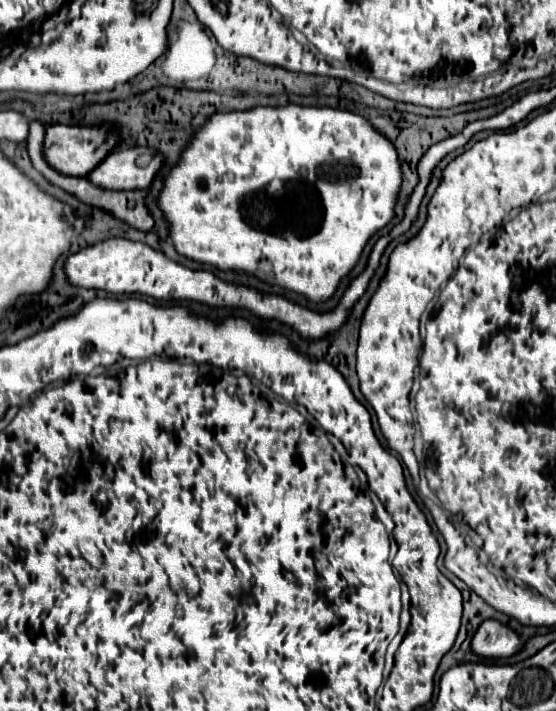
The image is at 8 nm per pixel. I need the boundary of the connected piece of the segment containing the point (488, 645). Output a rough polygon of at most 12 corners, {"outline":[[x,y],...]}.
{"outline":[[484,620],[472,650],[484,658],[508,658],[520,636],[496,620]]}

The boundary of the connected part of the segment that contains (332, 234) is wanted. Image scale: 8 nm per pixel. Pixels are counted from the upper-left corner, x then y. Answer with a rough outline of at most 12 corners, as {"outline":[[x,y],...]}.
{"outline":[[214,114],[164,176],[176,252],[322,304],[394,218],[364,116]]}

